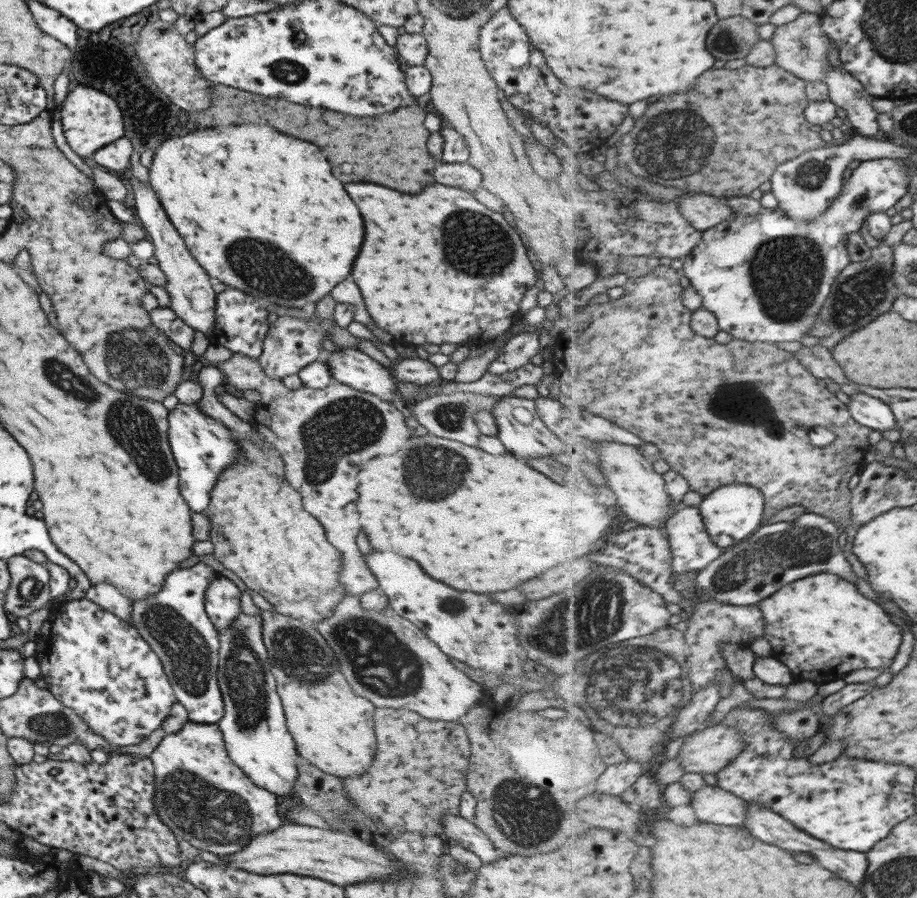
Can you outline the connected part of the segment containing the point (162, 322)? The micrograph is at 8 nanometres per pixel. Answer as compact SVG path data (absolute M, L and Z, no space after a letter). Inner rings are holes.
M158 307L148 312L151 324L158 328L169 341L182 349L187 349L192 341L194 330L183 323L168 308Z

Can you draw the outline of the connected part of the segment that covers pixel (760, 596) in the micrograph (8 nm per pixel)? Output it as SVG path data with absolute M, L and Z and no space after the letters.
M806 511L794 521L765 523L754 533L693 576L696 594L747 606L759 604L785 585L823 572L838 574L854 583L857 580L853 566L839 546L841 528L826 515Z

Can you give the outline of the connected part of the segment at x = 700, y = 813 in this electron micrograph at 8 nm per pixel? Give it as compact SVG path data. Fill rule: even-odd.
M705 784L702 789L693 793L691 806L699 822L727 826L746 824L747 802L719 786L712 787Z

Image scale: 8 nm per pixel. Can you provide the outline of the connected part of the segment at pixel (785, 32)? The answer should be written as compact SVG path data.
M803 13L797 20L777 27L771 38L777 51L776 64L807 82L823 81L829 64L829 39L822 27L821 14Z

